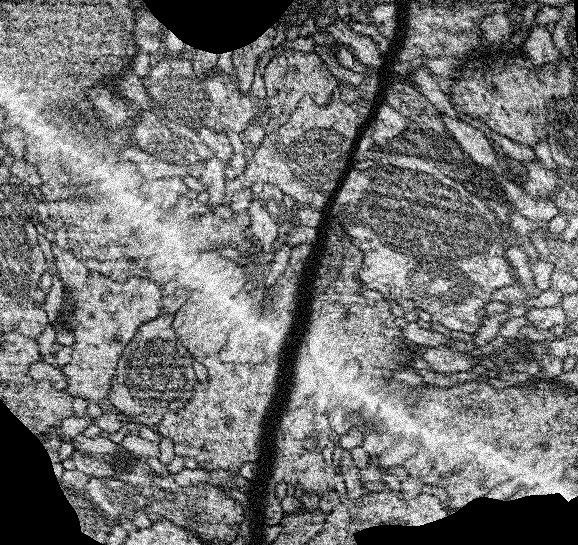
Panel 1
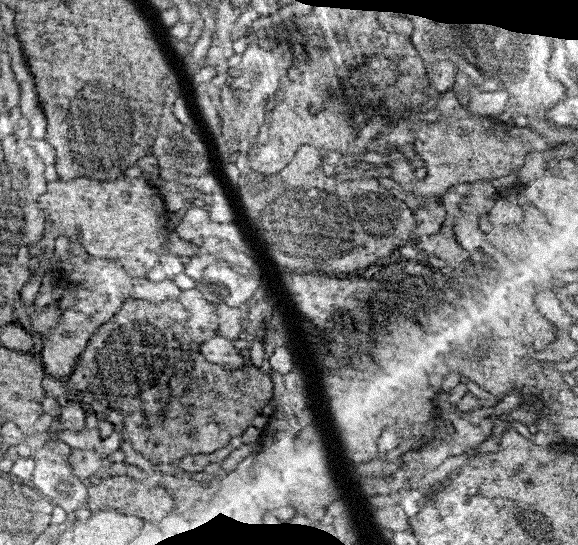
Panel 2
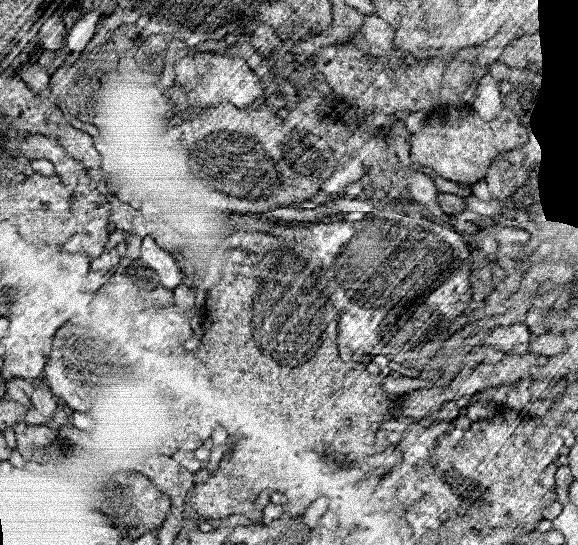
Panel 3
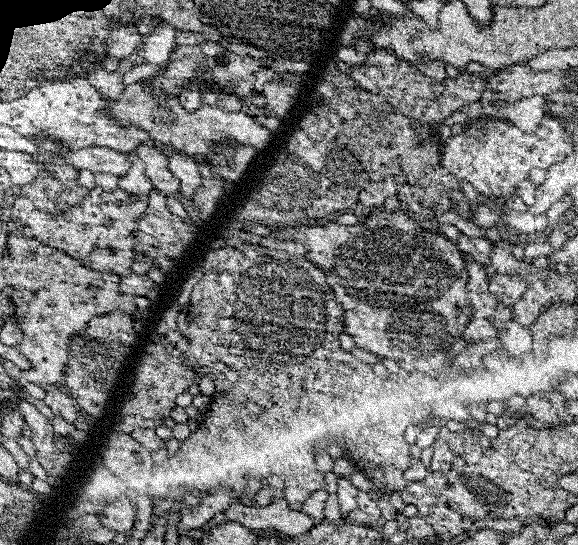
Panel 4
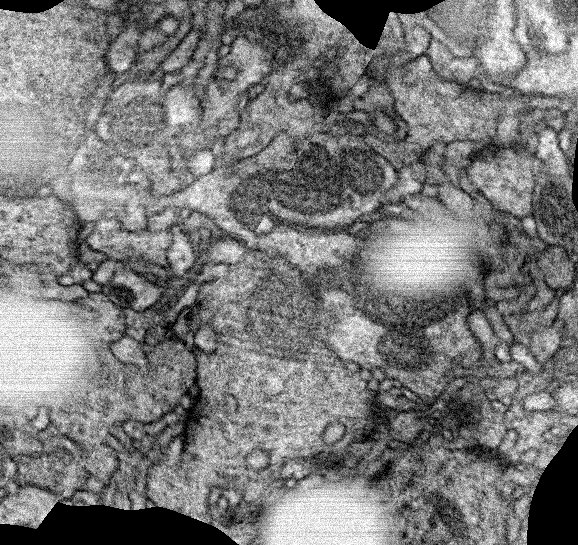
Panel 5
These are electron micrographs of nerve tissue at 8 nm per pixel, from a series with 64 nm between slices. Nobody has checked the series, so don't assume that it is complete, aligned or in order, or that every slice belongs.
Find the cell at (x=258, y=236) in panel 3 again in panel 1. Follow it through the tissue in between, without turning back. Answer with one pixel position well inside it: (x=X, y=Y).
(x=303, y=235)

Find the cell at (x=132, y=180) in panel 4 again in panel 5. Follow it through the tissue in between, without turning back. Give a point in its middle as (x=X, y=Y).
(x=89, y=212)

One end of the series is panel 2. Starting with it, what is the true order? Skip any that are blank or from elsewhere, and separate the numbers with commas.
2, 5, 1, 3, 4

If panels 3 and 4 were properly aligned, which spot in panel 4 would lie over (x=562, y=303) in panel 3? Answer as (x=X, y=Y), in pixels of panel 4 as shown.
(x=567, y=332)

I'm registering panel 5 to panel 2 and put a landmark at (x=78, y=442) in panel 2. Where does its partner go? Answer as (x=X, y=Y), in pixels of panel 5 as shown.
(x=6, y=421)

